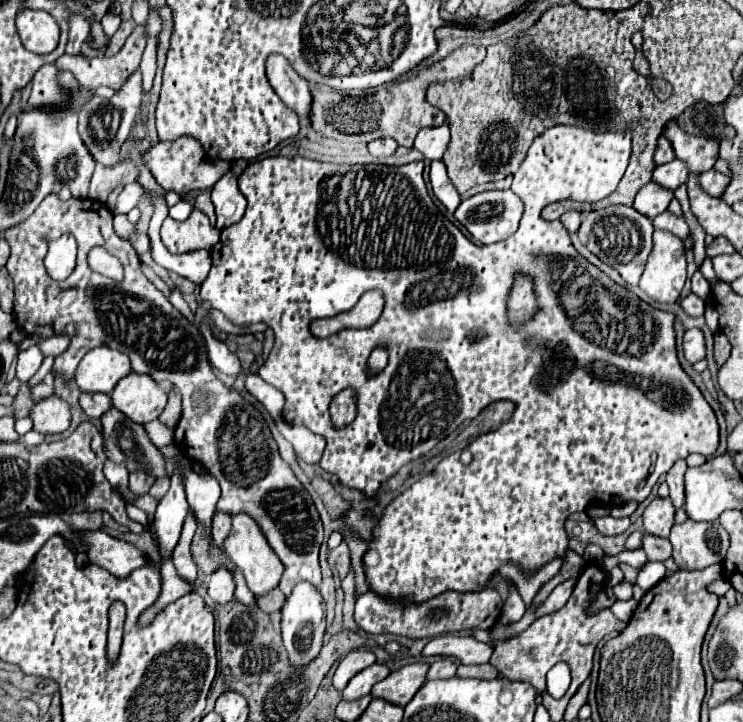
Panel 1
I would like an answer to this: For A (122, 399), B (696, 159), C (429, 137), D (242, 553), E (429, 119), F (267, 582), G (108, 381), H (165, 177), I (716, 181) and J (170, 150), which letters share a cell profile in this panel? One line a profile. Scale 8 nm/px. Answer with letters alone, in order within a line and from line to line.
A
B
C
D F
E
G
H J
I

